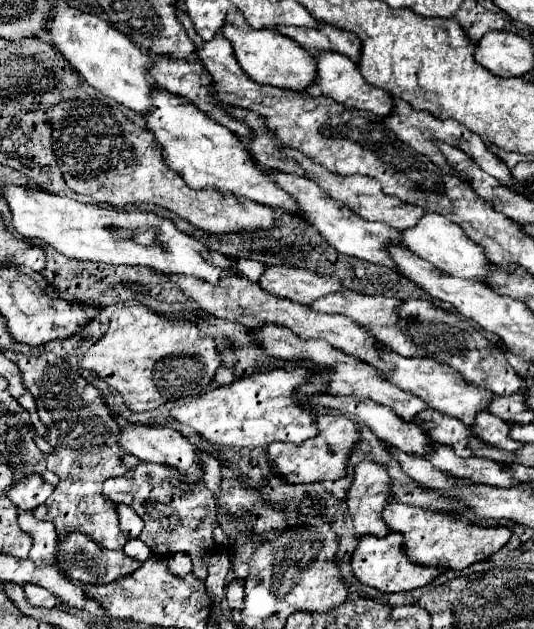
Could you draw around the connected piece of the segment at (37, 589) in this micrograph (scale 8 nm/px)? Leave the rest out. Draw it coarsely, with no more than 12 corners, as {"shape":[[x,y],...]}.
{"shape":[[24,585],[32,605],[56,607],[56,595],[40,585]]}

